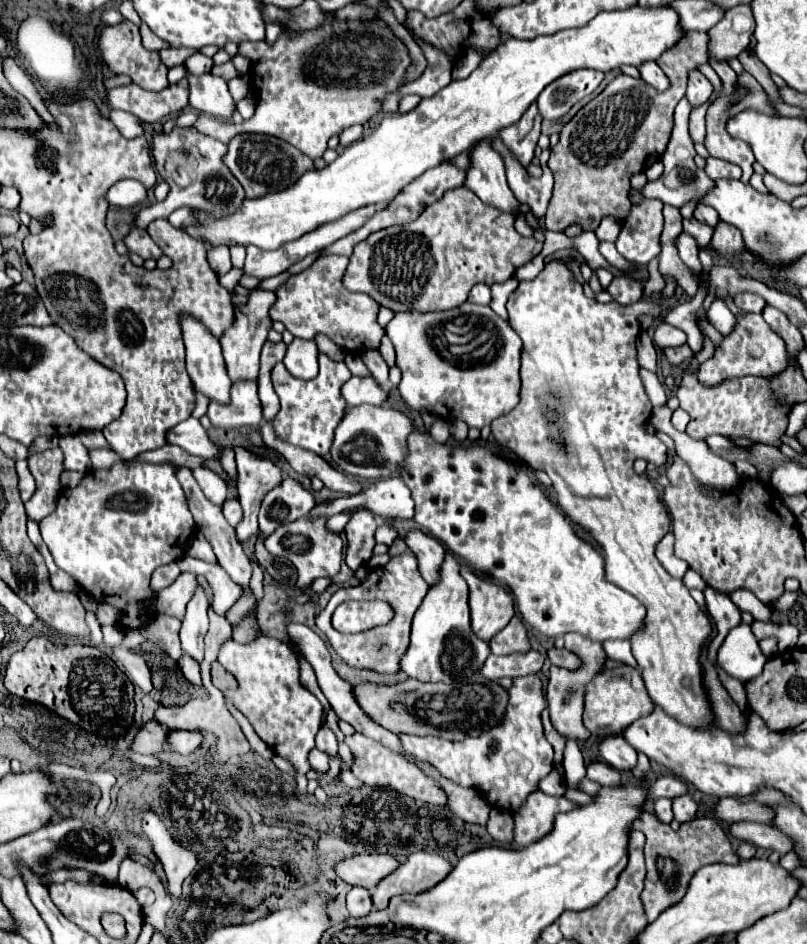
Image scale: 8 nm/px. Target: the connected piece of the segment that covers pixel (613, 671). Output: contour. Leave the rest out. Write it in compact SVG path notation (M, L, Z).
M618 666L600 672L588 686L586 686L586 706L584 706L584 726L590 730L590 734L598 738L606 738L612 734L620 734L628 724L634 720L648 716L654 708L646 686L642 682L642 676L636 668L630 666Z

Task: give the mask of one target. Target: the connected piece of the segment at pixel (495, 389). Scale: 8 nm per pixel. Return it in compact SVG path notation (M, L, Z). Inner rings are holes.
M464 302L460 304L458 308L452 308L452 310L442 310L442 312L396 312L394 318L388 322L386 326L386 336L392 340L394 344L394 350L396 350L396 366L400 368L402 372L402 380L398 384L398 390L400 390L400 396L402 400L408 404L408 408L416 410L416 412L432 412L436 416L440 416L442 420L446 422L466 422L470 428L484 428L488 426L494 418L498 416L504 416L508 412L512 412L512 408L516 408L516 404L520 402L520 352L522 352L522 340L518 338L518 334L510 328L510 324L506 320L502 320L492 308L488 306L476 306L476 304L470 304L470 302Z

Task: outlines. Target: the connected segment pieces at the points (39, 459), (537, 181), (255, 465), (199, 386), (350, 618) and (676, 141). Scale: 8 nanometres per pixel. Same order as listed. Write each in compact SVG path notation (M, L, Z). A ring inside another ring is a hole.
M54 448L34 454L28 460L30 472L36 478L36 492L26 502L26 514L40 522L56 508L56 500L60 496L60 474L64 472L64 456L60 448Z
M498 140L490 142L492 148L496 148L496 152L500 152L504 164L506 164L506 176L508 176L508 184L510 190L514 192L514 196L522 202L528 204L530 210L542 218L548 206L548 200L552 196L554 177L547 165L542 166L544 174L541 178L532 178L528 176L526 168L522 164L516 164L516 158L512 156L512 152L508 152L508 148L504 148L504 144L498 144Z
M234 448L238 464L238 492L240 504L244 508L244 520L236 526L236 536L240 542L258 532L258 510L262 498L282 484L280 468L264 456L248 452L244 448Z
M190 316L182 318L182 332L184 332L184 344L186 344L186 370L188 370L188 376L196 388L196 392L204 394L210 400L216 400L218 404L228 404L232 382L224 368L220 342L198 320L194 320Z
M348 601L334 611L332 625L339 632L354 634L384 624L390 618L392 610L384 601Z
M682 98L676 106L676 112L674 112L674 130L672 130L672 138L668 142L668 148L662 156L664 160L664 174L654 180L654 182L648 182L644 188L642 188L642 194L646 198L658 198L662 200L664 204L672 204L676 208L692 202L692 200L700 200L700 196L704 196L704 192L708 192L708 188L712 188L714 180L704 172L704 170L698 170L696 164L694 164L694 156L696 156L696 150L694 150L694 142L690 140L690 134L688 134L688 114L690 114L692 108L688 108L688 102Z

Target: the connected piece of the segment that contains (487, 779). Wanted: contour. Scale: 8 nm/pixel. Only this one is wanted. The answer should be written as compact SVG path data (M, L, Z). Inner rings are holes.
M536 674L514 678L514 686L508 690L510 702L504 722L478 738L466 738L462 742L444 742L434 736L406 736L400 734L406 752L412 752L418 760L434 764L446 778L460 786L476 788L492 808L508 810L516 814L526 796L538 790L538 782L552 770L554 750L544 738L540 712L546 706L542 694L542 682Z

